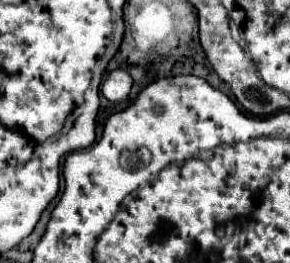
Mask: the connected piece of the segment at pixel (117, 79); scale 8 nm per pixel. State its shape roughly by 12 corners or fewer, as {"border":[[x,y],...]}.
{"border":[[122,69],[104,77],[102,93],[112,103],[128,101],[132,77]]}

